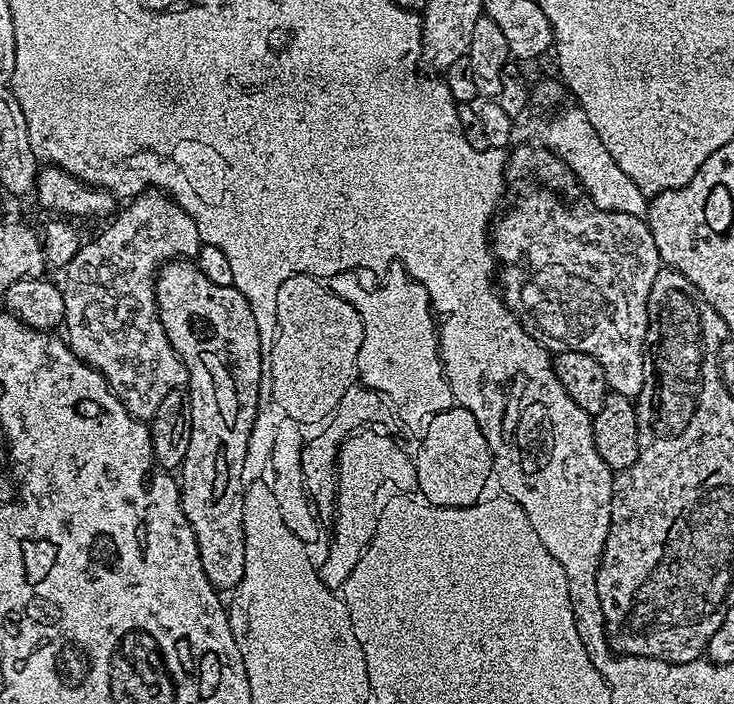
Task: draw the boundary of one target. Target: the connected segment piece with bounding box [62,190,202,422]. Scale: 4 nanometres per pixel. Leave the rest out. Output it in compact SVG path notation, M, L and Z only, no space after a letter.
M145 190L111 217L101 230L100 236L81 243L78 254L70 258L63 268L62 287L64 290L64 322L68 346L80 360L85 360L91 368L98 370L108 383L110 391L120 399L122 406L131 416L145 422L151 421L158 405L170 390L184 388L188 383L188 371L181 362L180 355L170 346L166 330L160 321L160 311L156 305L156 273L169 260L195 258L199 254L202 241L198 226L182 206L172 201L163 190Z

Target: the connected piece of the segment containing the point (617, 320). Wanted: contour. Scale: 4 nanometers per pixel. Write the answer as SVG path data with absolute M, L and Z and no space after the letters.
M528 192L504 217L490 228L490 243L499 267L512 276L512 285L503 289L505 304L517 320L549 353L583 352L600 362L608 387L623 396L635 397L644 381L644 343L648 329L650 286L660 272L662 261L647 219L603 212L591 203L567 208L552 192Z

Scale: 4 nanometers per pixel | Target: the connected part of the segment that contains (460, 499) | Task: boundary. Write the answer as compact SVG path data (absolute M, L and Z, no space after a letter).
M459 406L450 407L440 413L431 416L428 423L431 426L454 426L454 424L448 424L448 422L458 422L458 436L454 434L434 434L434 432L452 432L452 430L434 430L434 428L424 428L422 440L418 446L417 452L414 452L414 466L417 474L417 480L419 489L424 494L428 502L434 505L436 508L454 508L462 509L467 506L468 501L475 499L476 494L483 487L485 476L487 476L488 470L464 470L466 466L462 466L462 470L458 470L458 452L462 452L464 456L464 444L458 442L458 438L481 438L477 432L475 419L468 416L467 411Z

